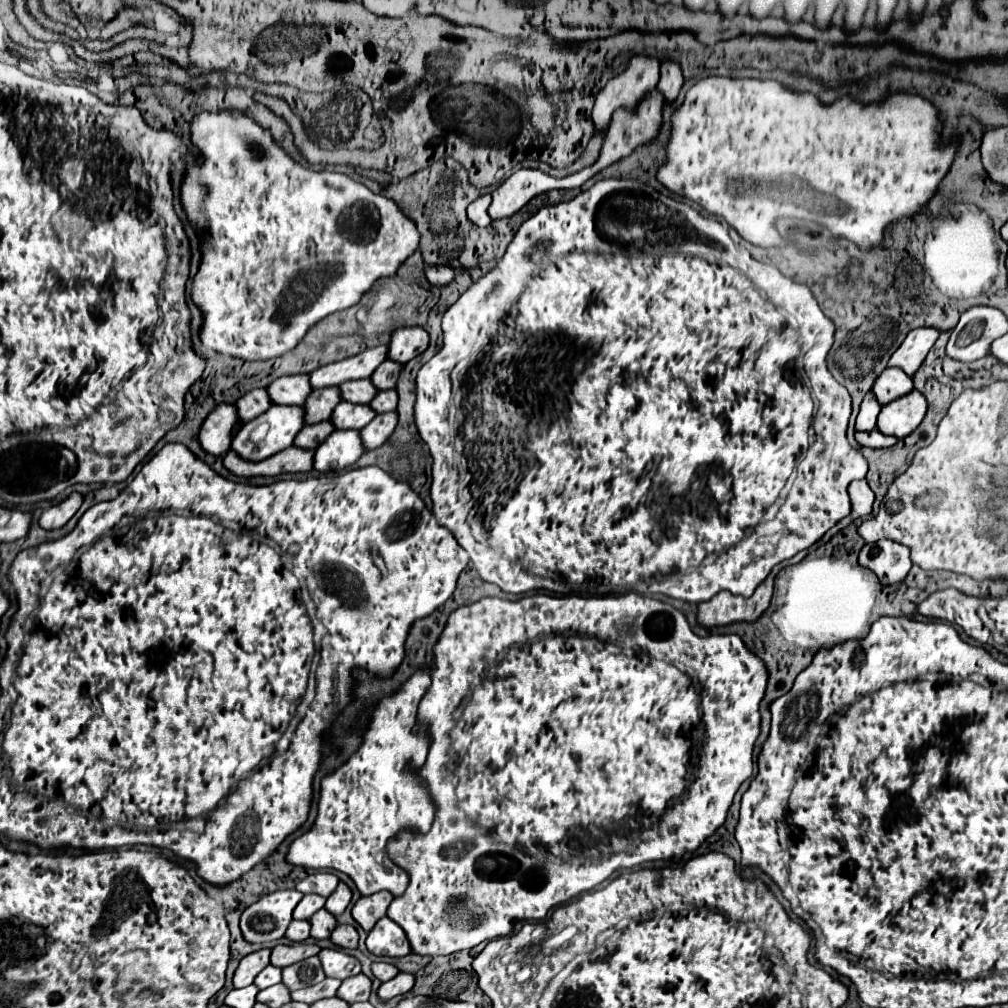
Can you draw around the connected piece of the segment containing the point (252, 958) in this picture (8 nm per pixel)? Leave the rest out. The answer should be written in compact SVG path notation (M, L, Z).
M259 949L255 953L249 953L247 957L241 959L235 977L233 977L233 985L235 987L247 987L253 983L253 979L269 965L269 949Z

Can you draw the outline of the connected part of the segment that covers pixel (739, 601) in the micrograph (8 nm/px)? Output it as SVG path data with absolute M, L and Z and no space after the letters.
M781 565L773 569L769 581L765 581L765 585L759 585L753 597L745 599L729 591L721 591L711 601L699 603L699 617L697 617L699 623L705 627L717 627L717 625L729 625L733 621L755 621L769 607L773 593L773 579L779 573L779 569Z

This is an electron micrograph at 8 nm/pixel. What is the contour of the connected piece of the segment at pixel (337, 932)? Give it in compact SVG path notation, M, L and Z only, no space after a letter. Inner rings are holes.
M337 925L331 933L331 941L343 949L355 949L359 935L353 925Z

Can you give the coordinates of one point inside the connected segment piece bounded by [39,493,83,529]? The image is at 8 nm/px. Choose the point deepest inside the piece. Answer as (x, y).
(56, 516)

